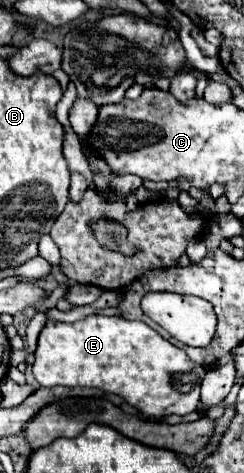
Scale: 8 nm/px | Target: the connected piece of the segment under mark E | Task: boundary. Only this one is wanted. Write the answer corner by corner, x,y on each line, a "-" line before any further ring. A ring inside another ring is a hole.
86,316
78,322
56,322
48,320
38,336
38,346
34,352
32,374
40,386
94,386
104,392
122,396
128,404
140,408
148,416
166,416
166,414
190,414
196,410
200,400
200,382
206,374
206,368
194,364
184,350
170,344
148,324
132,322
122,316

